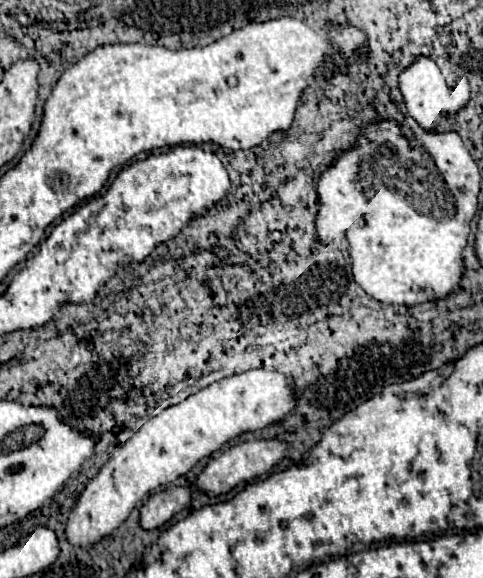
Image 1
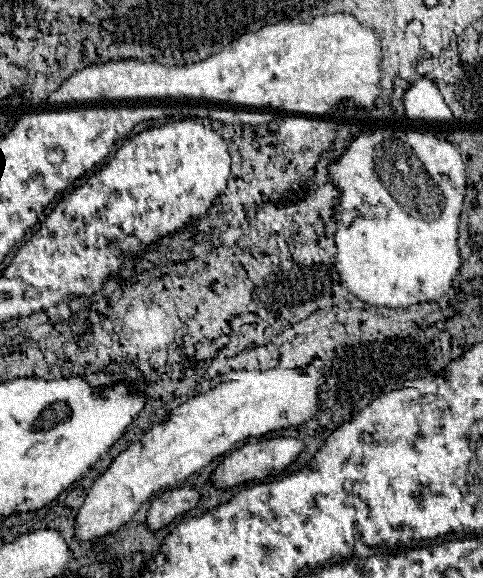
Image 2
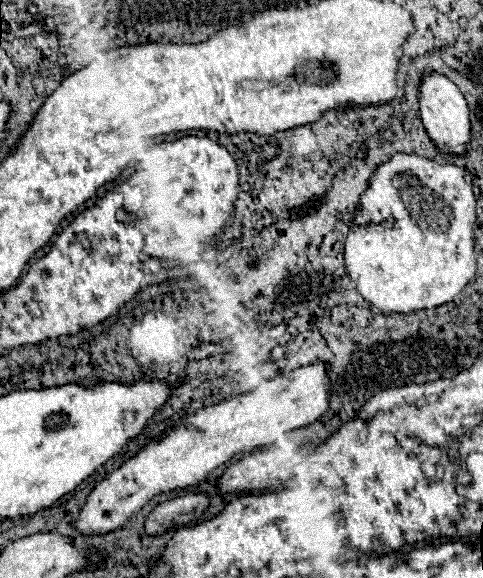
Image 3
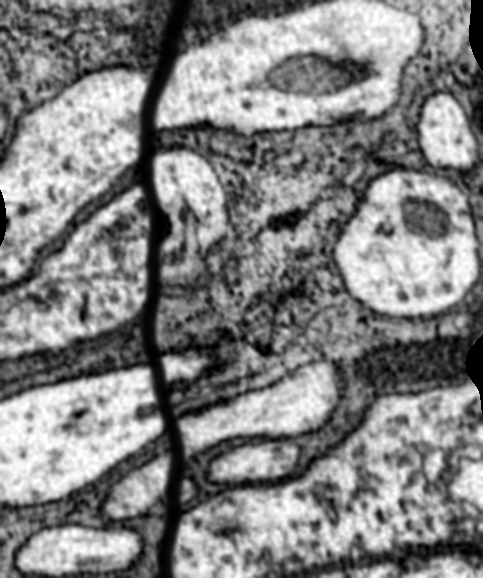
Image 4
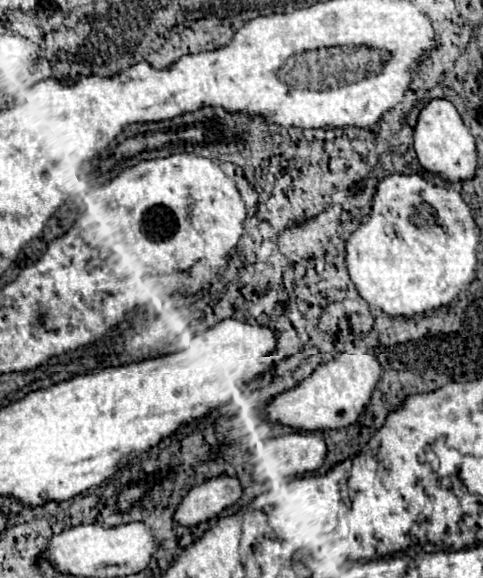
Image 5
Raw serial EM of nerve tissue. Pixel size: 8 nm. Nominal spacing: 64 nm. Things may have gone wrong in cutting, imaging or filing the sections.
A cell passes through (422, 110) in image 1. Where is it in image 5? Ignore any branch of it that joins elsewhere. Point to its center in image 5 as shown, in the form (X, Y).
(443, 143)

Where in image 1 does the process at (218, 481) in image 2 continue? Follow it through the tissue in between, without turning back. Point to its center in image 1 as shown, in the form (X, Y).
(251, 459)

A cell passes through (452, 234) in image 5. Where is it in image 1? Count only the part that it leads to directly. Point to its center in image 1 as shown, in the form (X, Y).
(401, 257)

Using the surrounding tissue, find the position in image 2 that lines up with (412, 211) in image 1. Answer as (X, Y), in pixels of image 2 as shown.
(395, 206)

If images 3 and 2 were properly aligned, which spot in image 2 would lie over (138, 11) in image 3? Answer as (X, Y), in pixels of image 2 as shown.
(130, 35)

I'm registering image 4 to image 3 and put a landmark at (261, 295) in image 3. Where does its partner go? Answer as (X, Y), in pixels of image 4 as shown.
(244, 299)

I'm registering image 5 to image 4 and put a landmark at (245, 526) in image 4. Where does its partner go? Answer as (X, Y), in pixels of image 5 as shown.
(275, 530)

